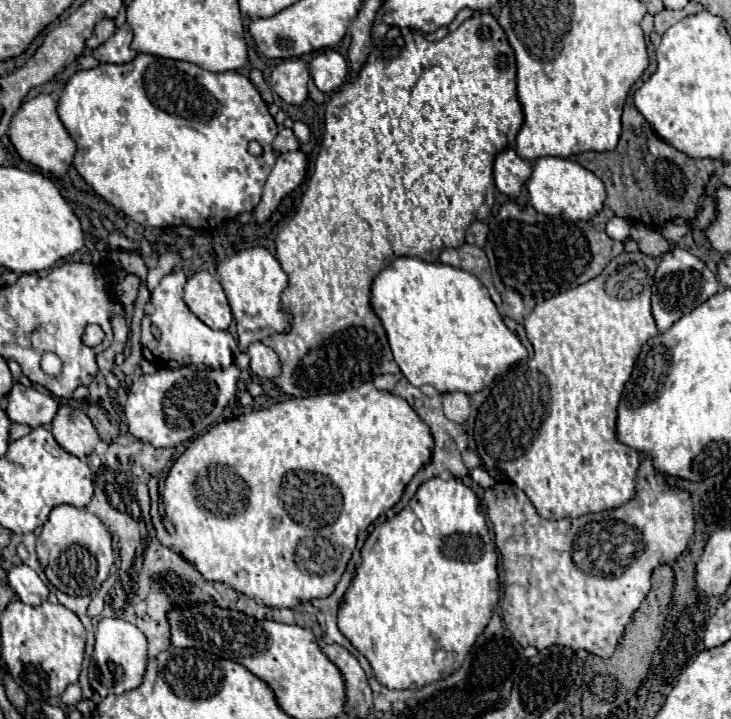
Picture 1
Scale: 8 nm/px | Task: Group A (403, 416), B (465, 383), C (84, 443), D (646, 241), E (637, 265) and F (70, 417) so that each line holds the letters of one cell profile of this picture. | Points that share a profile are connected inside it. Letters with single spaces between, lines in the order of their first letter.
A
B
C F
D
E

